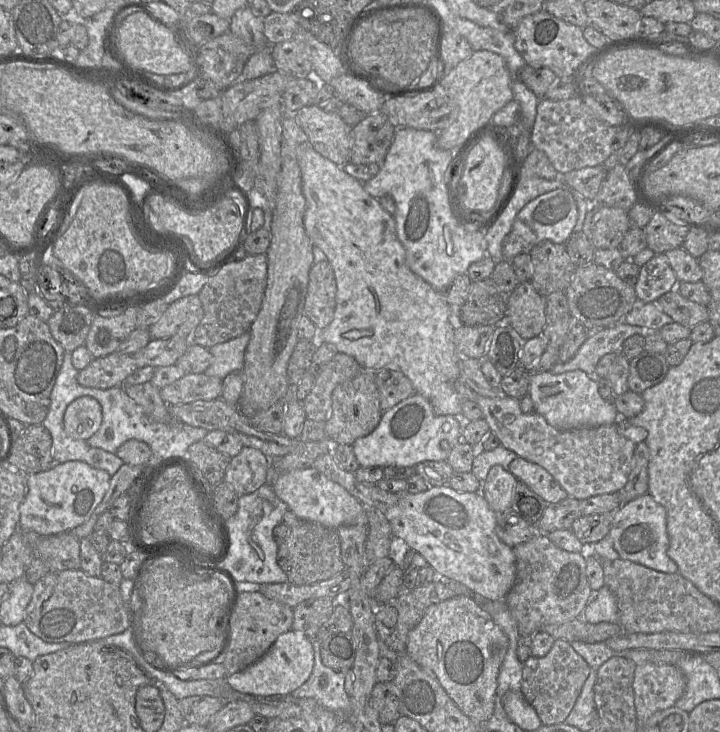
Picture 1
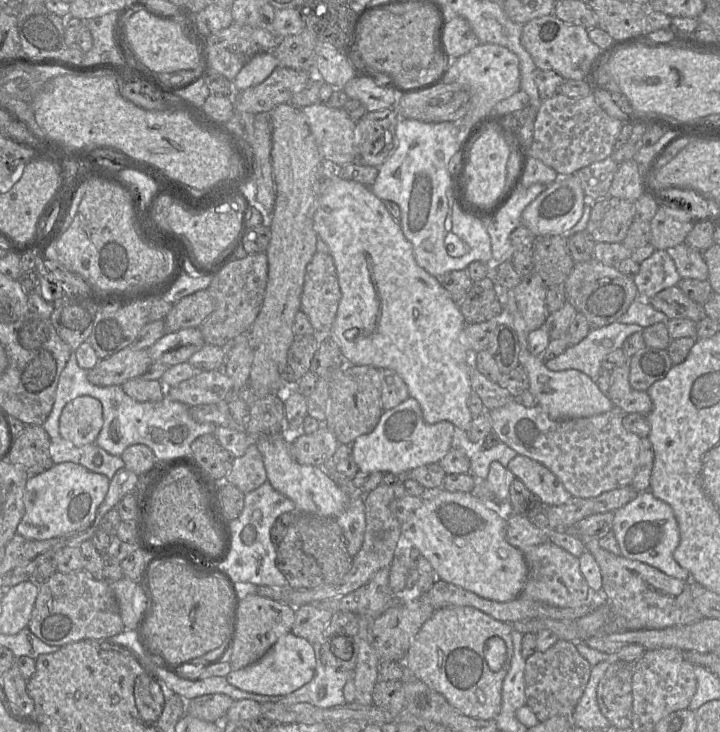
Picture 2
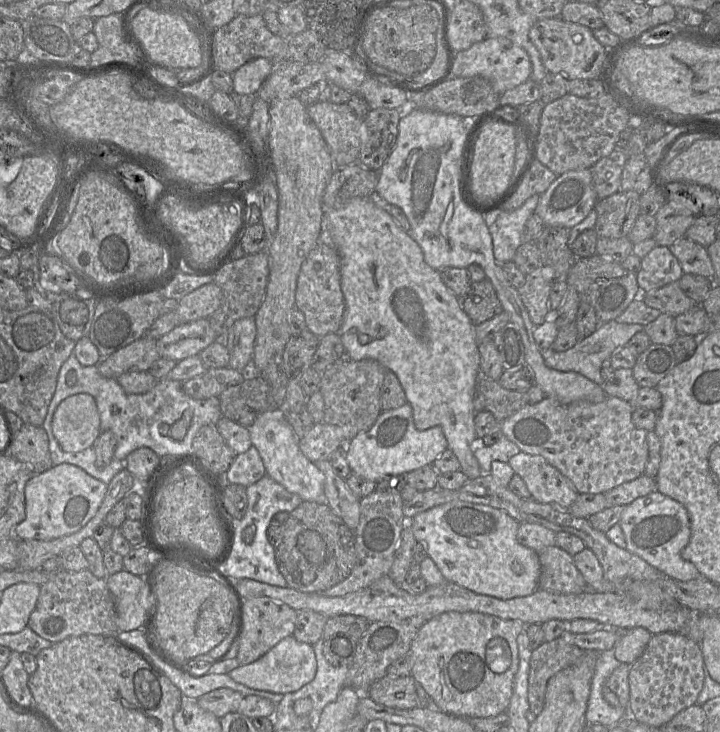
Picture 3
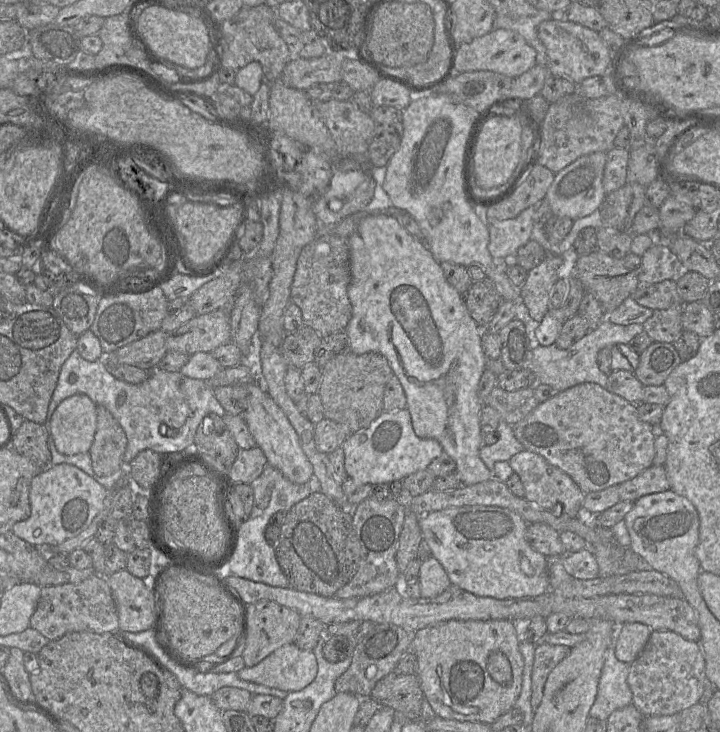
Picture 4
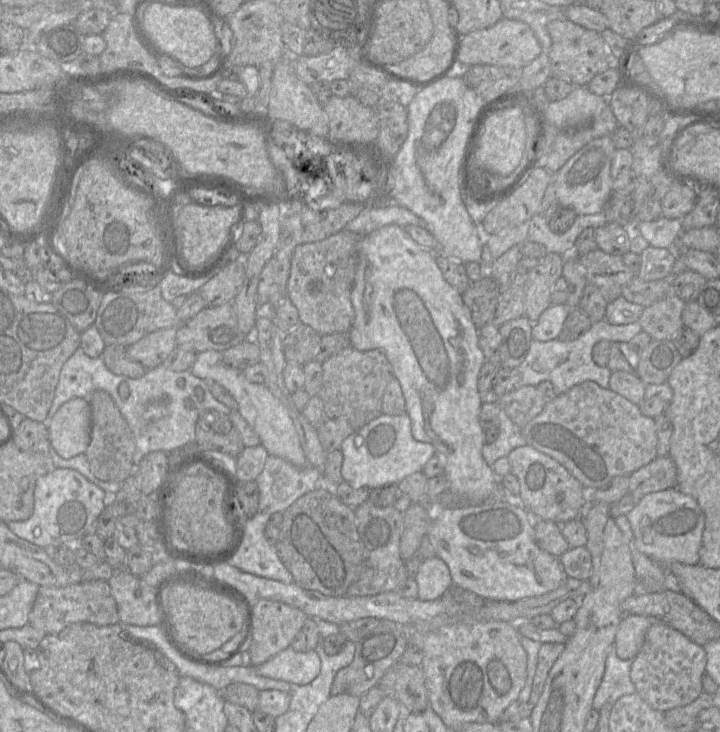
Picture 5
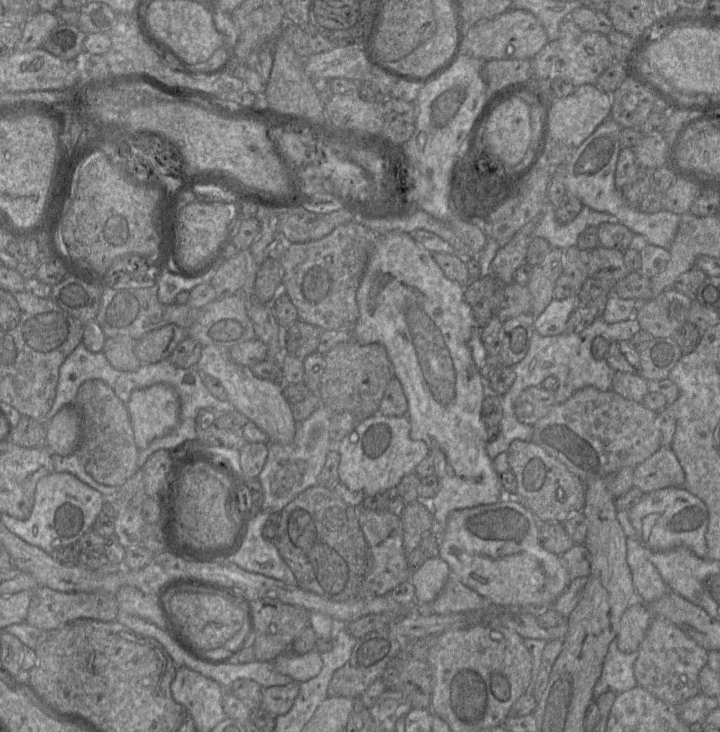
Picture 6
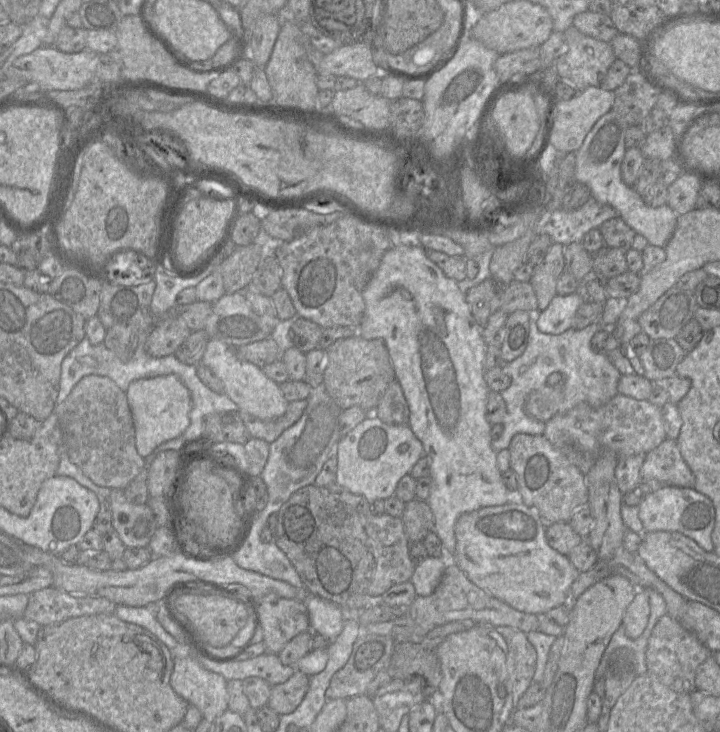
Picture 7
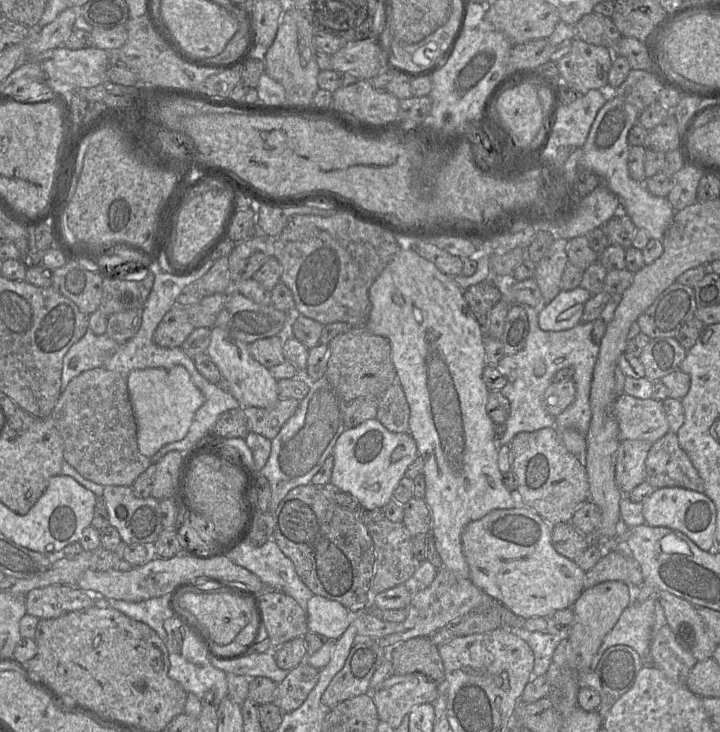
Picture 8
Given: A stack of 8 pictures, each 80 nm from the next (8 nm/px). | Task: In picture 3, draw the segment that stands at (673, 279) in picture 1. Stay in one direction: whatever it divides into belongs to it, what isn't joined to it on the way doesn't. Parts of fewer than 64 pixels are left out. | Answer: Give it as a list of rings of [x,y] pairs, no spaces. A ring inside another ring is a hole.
[[[657,245],[641,259],[637,283],[641,294],[678,282],[684,274],[677,258],[666,246]]]

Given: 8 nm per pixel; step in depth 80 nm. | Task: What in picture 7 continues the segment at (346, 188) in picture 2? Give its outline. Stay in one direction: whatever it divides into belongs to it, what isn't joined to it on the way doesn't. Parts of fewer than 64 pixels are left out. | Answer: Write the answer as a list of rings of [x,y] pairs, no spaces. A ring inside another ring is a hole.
[[[416,242],[396,243],[383,256],[379,267],[367,283],[363,291],[365,302],[365,311],[362,321],[358,327],[358,334],[364,339],[382,339],[387,347],[393,369],[395,371],[395,380],[402,388],[404,397],[409,406],[409,427],[414,435],[421,441],[424,449],[424,455],[430,459],[430,478],[431,488],[427,498],[428,506],[434,516],[433,531],[439,537],[444,552],[447,557],[452,557],[455,553],[456,538],[455,524],[457,519],[464,513],[472,512],[483,507],[503,505],[512,499],[519,499],[518,492],[509,491],[502,481],[501,472],[497,468],[497,453],[491,447],[491,424],[486,419],[486,406],[489,395],[489,388],[486,384],[484,374],[484,359],[486,356],[487,344],[483,338],[483,328],[474,319],[471,313],[471,307],[466,301],[464,287],[456,280],[447,277],[444,272],[426,255],[425,248]]]

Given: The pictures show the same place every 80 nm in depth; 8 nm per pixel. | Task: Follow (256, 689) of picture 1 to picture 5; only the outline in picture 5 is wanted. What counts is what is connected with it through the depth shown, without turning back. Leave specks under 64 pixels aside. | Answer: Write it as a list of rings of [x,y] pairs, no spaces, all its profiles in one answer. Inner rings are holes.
[[[288,647],[255,667],[258,675],[306,685],[320,673],[321,661],[315,650],[298,652]]]

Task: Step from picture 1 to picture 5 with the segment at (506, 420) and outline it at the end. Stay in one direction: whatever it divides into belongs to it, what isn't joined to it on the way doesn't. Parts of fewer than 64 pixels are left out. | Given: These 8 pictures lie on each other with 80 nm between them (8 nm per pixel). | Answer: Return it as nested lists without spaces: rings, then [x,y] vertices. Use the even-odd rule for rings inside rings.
[[[592,381],[576,385],[548,401],[542,412],[522,427],[521,432],[527,445],[557,460],[587,491],[597,490],[617,476],[630,476],[658,456],[655,419],[644,416],[638,405]]]

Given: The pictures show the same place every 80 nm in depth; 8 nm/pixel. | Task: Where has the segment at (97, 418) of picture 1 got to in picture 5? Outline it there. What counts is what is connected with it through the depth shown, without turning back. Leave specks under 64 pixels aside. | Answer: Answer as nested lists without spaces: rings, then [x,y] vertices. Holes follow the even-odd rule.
[[[82,397],[64,402],[47,422],[50,446],[63,459],[85,454],[91,439],[91,405]]]

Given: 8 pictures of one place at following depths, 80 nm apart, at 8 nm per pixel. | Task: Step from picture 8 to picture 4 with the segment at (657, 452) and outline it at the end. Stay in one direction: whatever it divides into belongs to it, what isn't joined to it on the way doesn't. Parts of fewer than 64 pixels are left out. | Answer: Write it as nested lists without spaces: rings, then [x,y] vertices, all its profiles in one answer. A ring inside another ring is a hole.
[[[652,465],[639,475],[619,485],[620,501],[634,503],[642,496],[666,490],[670,490],[670,483],[664,465]]]

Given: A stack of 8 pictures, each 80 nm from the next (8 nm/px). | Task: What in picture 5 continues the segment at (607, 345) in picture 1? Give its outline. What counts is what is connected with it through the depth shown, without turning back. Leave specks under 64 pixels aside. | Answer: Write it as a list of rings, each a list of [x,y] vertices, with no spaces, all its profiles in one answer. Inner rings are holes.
[[[603,319],[593,323],[585,334],[570,342],[564,342],[560,339],[542,342],[532,338],[528,354],[518,367],[520,372],[519,387],[526,385],[537,386],[542,381],[550,381],[553,384],[556,396],[586,381],[595,382],[600,387],[608,389],[612,372],[608,367],[600,367],[595,364],[592,358],[593,346],[601,340],[607,340],[611,343],[628,343],[641,331],[642,327],[638,322],[626,325],[612,325]]]

